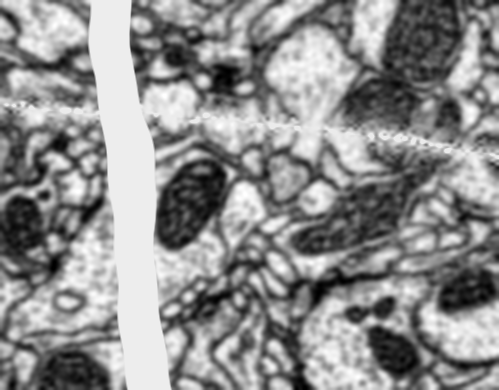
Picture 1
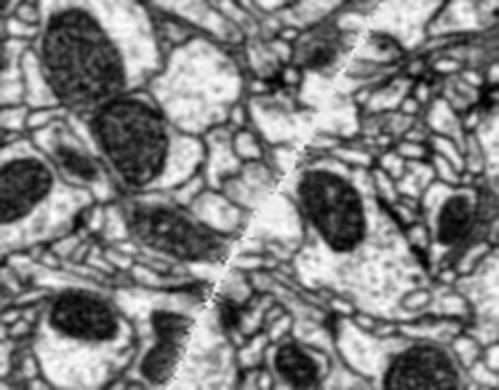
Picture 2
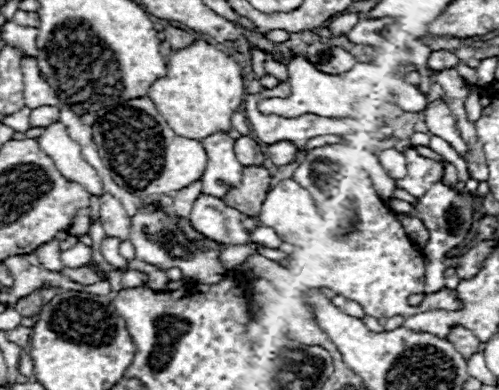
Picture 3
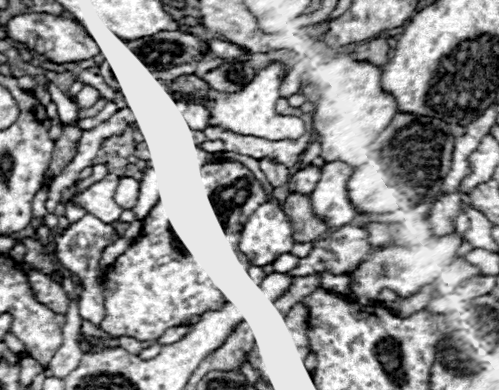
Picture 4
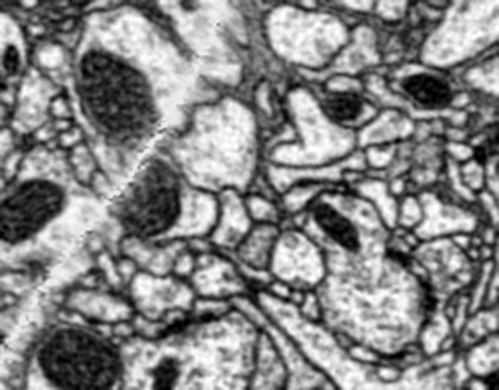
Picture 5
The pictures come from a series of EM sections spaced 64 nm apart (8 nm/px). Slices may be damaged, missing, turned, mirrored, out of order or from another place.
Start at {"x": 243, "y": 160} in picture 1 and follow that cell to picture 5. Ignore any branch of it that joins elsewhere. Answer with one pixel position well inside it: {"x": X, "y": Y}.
{"x": 296, "y": 199}

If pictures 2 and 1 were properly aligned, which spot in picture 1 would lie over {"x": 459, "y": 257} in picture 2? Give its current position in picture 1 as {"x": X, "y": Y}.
{"x": 19, "y": 264}

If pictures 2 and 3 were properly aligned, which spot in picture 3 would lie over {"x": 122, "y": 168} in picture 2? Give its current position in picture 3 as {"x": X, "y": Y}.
{"x": 121, "y": 169}

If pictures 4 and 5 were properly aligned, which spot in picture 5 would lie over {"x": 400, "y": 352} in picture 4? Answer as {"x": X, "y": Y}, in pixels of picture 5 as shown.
{"x": 154, "y": 370}

